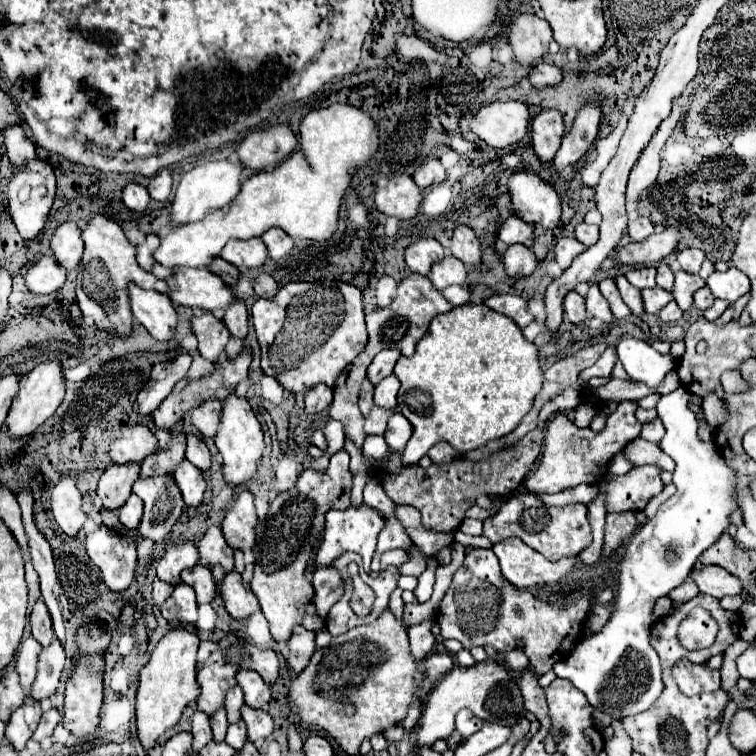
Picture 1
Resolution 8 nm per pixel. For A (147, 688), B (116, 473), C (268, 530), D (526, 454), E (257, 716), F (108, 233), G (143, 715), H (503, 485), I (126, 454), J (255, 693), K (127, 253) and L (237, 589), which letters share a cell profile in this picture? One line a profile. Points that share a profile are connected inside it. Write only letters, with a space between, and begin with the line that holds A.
A G
B
C
D H
E
F K
I
J
L

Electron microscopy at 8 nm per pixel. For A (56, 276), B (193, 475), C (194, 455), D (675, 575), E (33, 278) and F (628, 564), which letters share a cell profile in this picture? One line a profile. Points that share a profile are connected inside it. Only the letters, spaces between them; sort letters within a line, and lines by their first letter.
A E
B
C
D F

